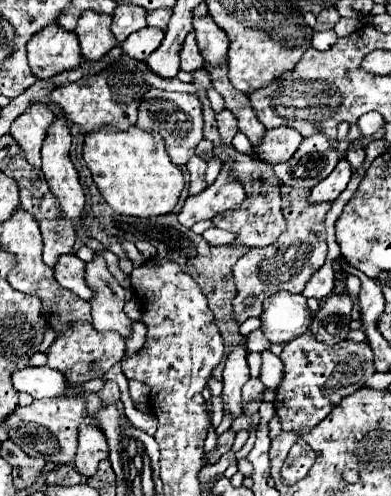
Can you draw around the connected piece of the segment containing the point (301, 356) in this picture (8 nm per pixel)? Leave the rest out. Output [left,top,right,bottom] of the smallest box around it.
[273,331,375,433]

